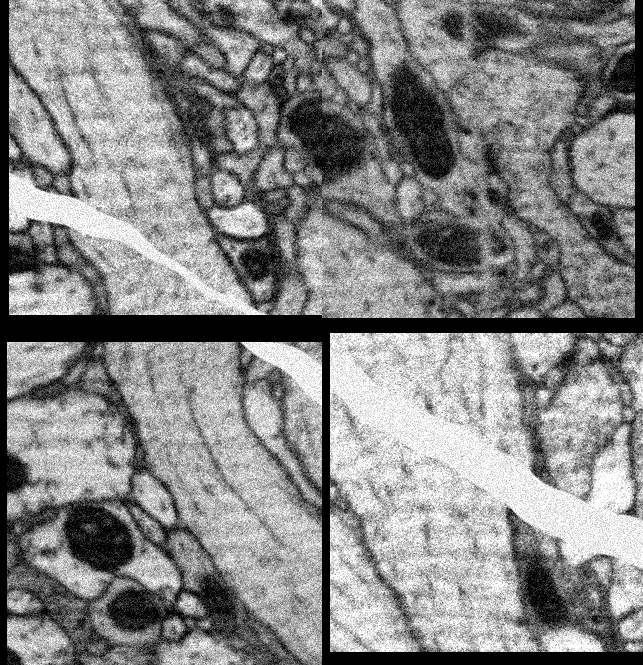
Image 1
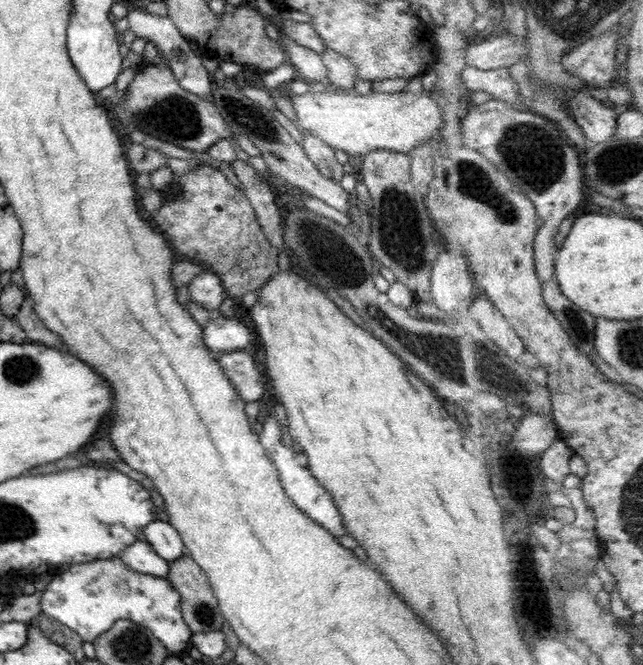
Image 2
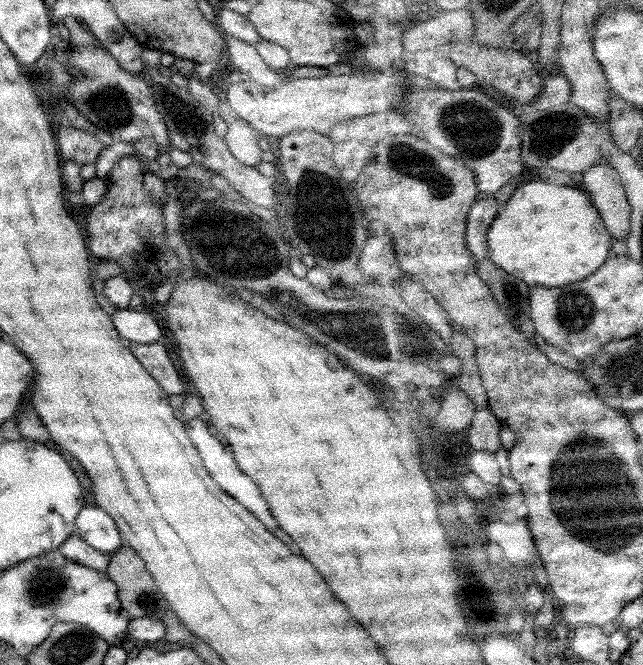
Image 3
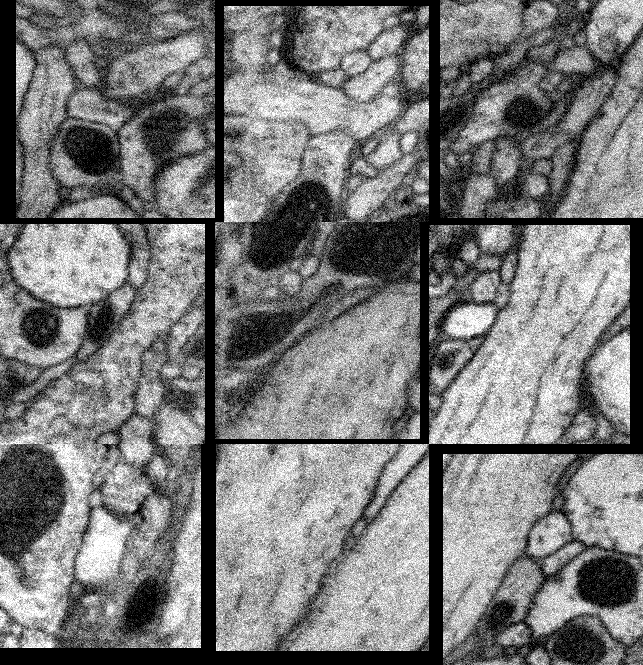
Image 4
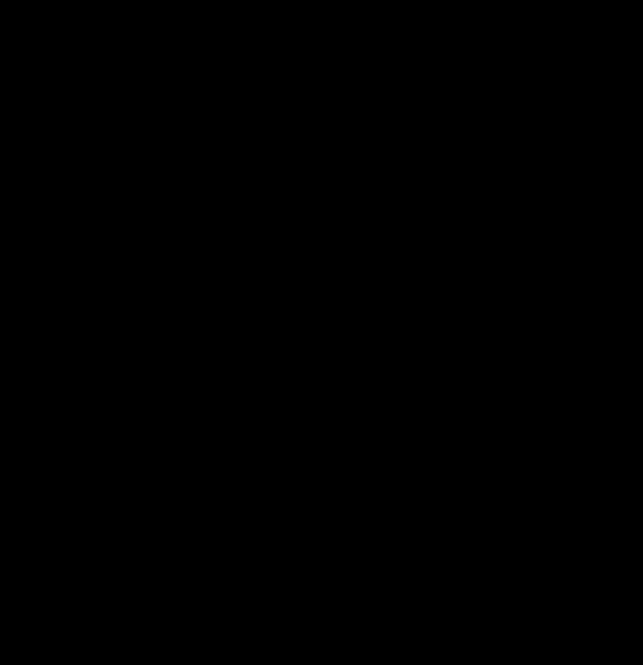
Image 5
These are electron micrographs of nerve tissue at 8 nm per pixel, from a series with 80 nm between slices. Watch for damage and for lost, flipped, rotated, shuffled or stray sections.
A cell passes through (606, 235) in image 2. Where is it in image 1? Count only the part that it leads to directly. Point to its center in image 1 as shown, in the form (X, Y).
(625, 162)

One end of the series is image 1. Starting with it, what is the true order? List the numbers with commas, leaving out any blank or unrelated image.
1, 4, 3, 2

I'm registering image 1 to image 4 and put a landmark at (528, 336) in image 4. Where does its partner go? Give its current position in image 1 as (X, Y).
(178, 244)

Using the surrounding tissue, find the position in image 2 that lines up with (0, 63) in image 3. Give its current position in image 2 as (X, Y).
(73, 89)

